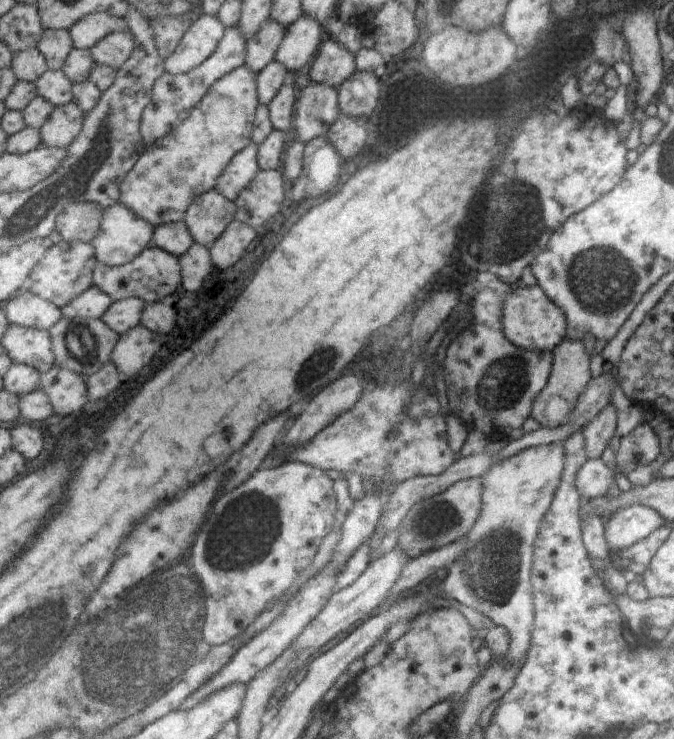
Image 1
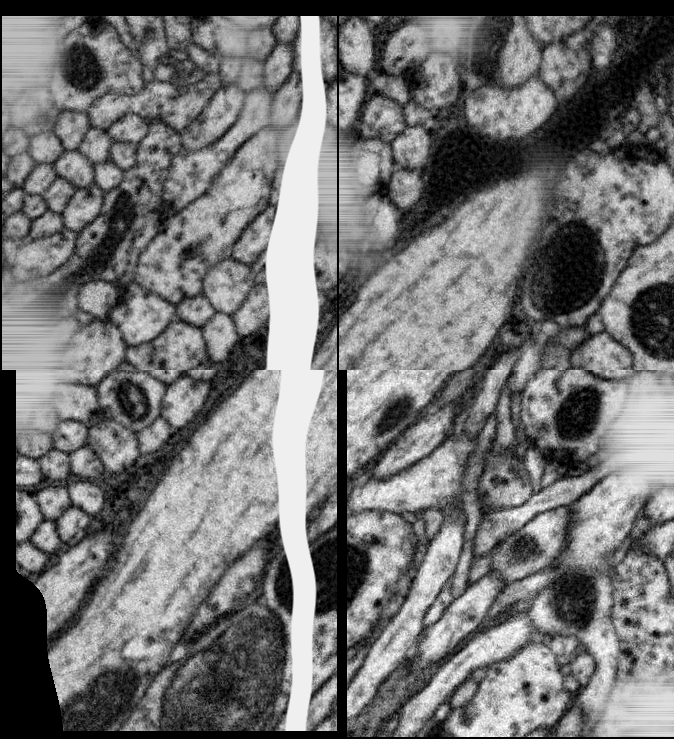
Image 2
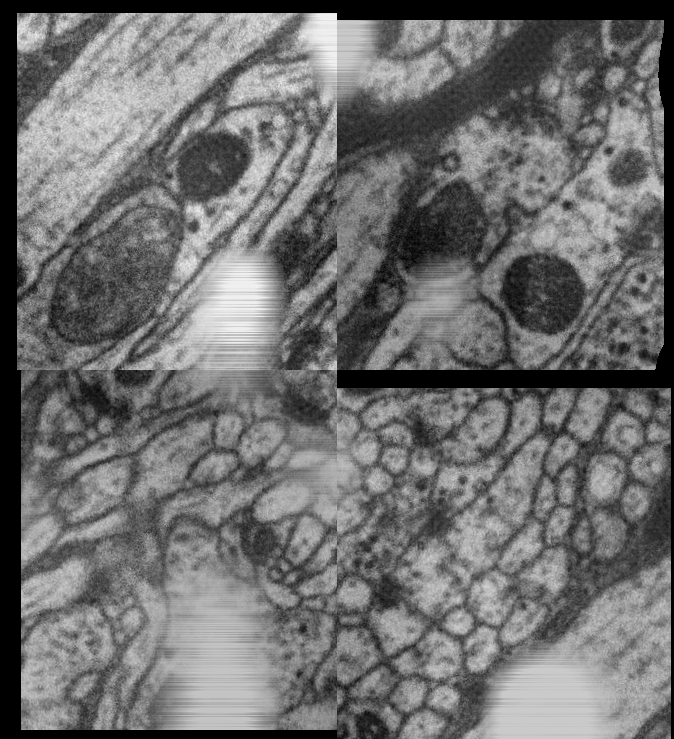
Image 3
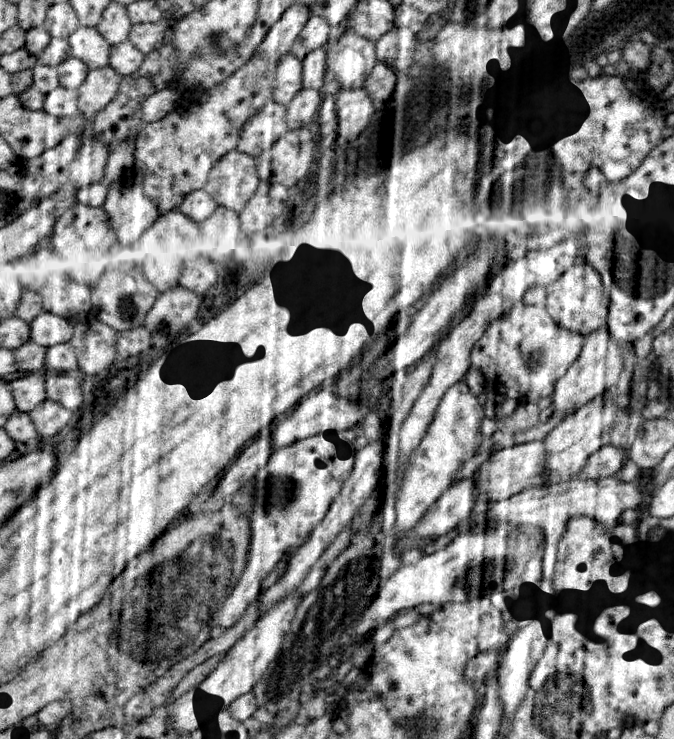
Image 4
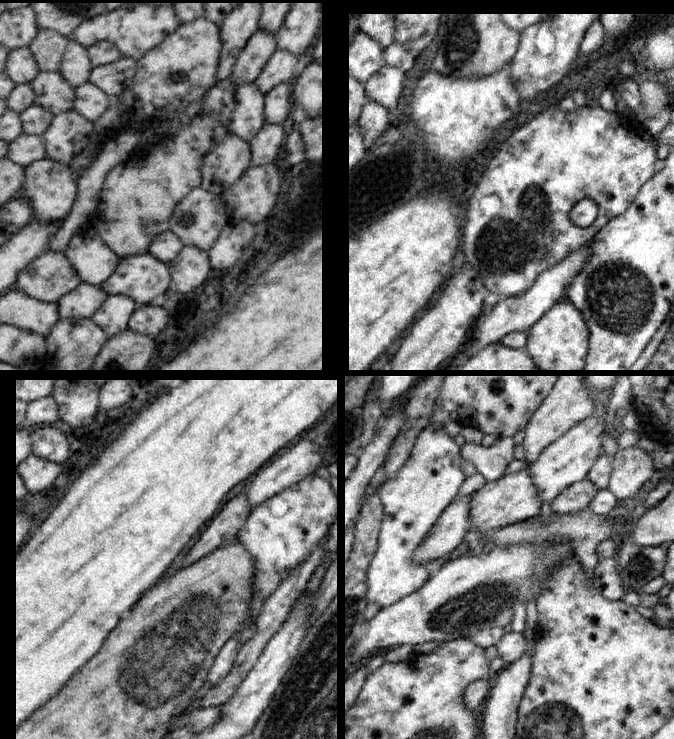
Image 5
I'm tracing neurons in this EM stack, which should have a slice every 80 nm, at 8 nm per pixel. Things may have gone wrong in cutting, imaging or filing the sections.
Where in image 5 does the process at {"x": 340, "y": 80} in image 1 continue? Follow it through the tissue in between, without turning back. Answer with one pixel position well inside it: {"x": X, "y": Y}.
{"x": 366, "y": 56}

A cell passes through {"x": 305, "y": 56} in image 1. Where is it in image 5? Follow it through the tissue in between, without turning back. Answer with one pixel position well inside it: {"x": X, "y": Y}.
{"x": 305, "y": 18}

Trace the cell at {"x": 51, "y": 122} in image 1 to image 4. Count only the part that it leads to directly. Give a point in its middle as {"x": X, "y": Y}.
{"x": 101, "y": 87}

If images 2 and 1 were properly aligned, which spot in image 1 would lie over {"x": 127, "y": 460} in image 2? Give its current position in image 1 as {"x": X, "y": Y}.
{"x": 73, "y": 406}

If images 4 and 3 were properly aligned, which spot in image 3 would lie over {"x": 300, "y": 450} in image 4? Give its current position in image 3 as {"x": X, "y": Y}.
{"x": 236, "y": 121}

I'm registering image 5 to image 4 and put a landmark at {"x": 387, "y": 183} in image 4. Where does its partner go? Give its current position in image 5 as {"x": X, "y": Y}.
{"x": 379, "y": 228}

